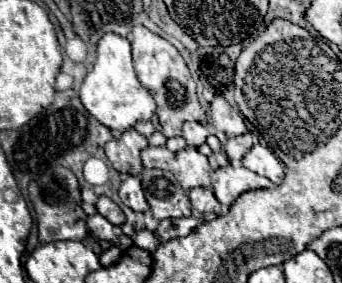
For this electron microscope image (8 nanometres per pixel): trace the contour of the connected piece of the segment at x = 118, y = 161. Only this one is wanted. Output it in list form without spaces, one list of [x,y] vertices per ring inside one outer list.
[[[129,128],[119,138],[105,144],[105,154],[117,172],[139,176],[143,170],[139,156],[143,148],[147,148],[147,140],[135,128]]]

